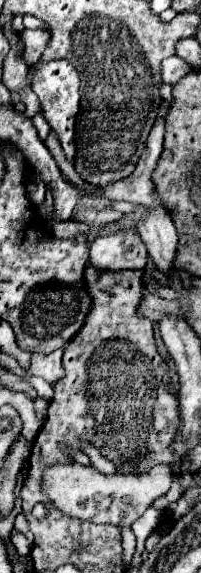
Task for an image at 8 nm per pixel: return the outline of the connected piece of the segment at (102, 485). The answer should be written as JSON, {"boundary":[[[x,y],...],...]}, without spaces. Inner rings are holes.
{"boundary":[[[57,464],[45,470],[43,488],[49,500],[65,514],[91,520],[99,524],[115,524],[115,526],[131,526],[149,504],[163,496],[171,486],[171,474],[179,472],[177,466],[155,466],[145,474],[101,474],[95,468],[87,468],[81,464]]]}

